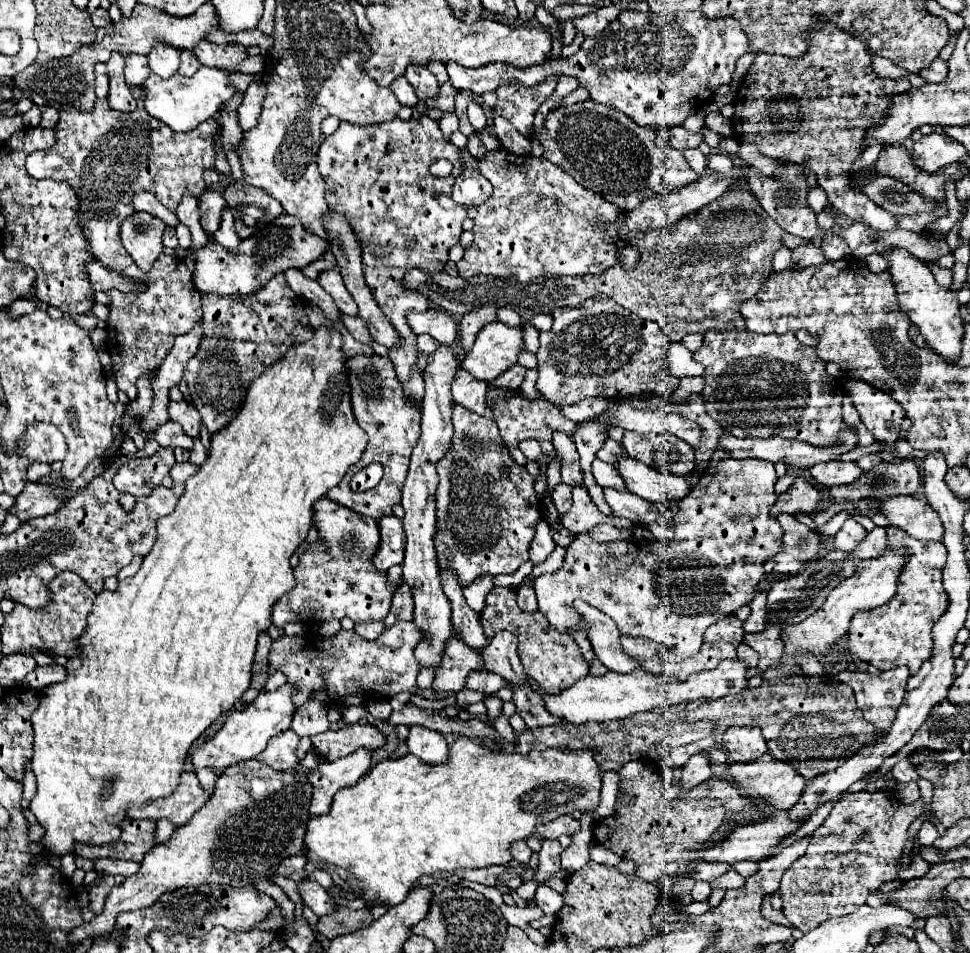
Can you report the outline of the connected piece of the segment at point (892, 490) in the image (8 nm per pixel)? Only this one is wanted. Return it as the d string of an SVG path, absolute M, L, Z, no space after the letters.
M902 459L900 463L882 461L872 471L864 473L850 485L832 487L830 499L846 495L846 501L856 501L860 497L888 499L896 495L914 495L920 487L920 467L914 459Z

